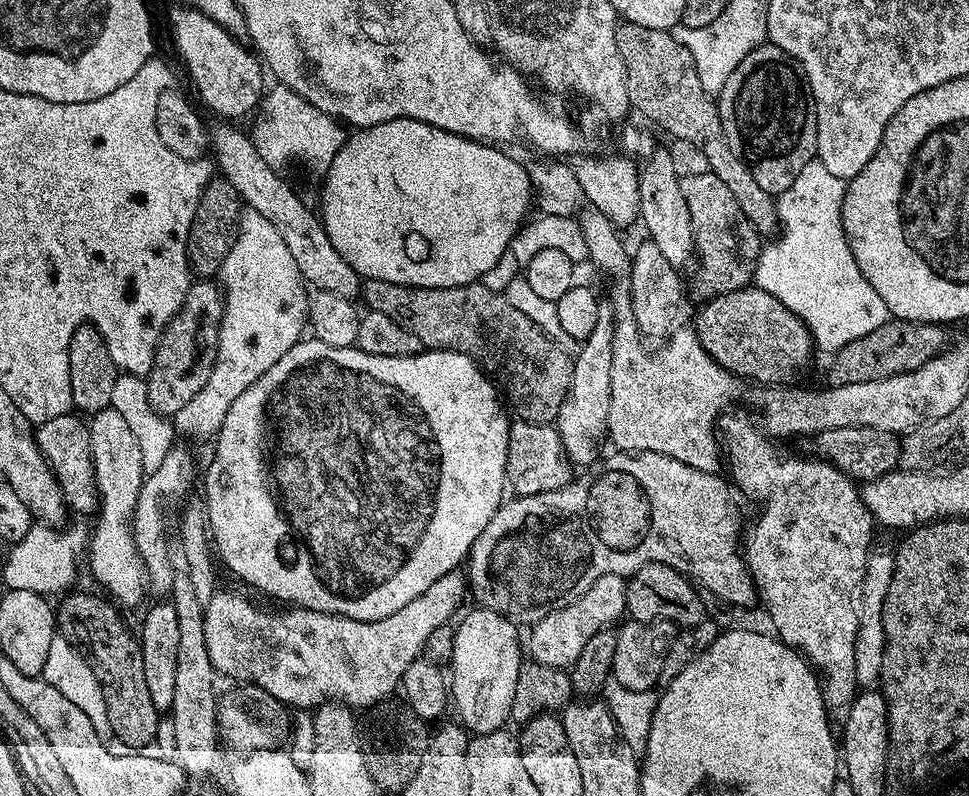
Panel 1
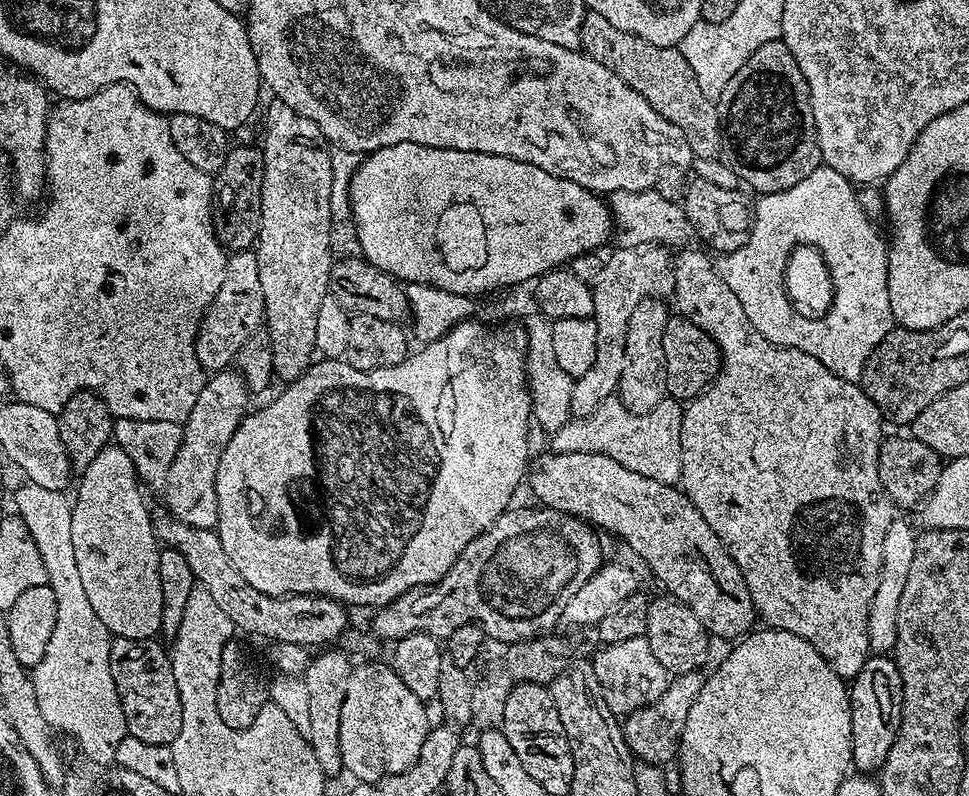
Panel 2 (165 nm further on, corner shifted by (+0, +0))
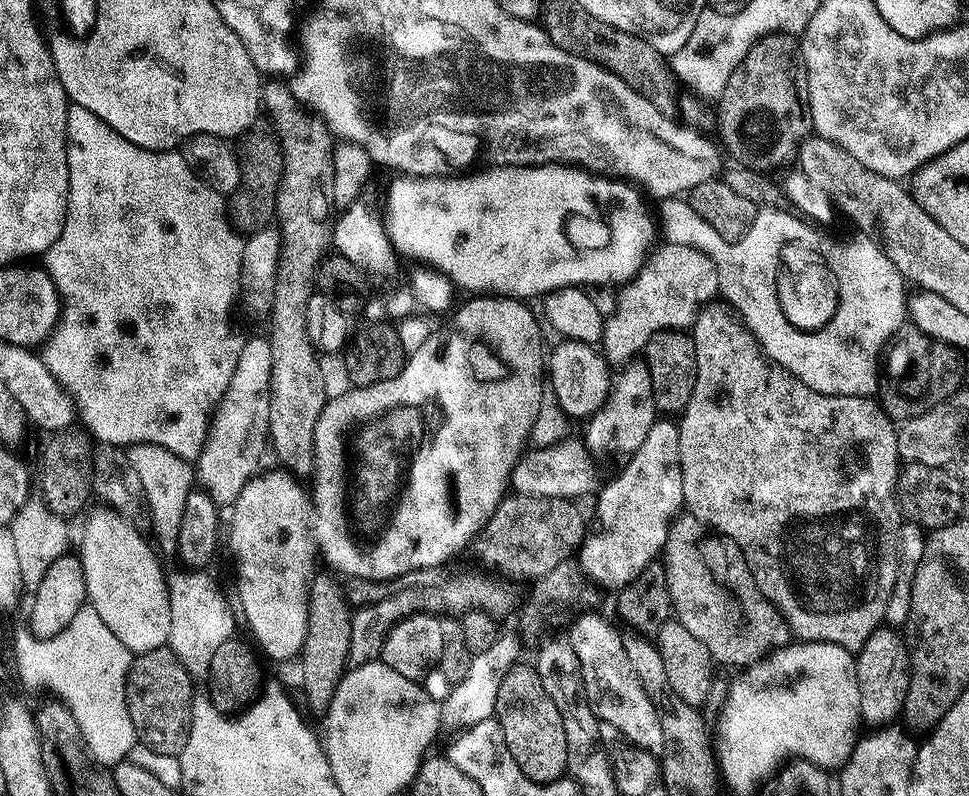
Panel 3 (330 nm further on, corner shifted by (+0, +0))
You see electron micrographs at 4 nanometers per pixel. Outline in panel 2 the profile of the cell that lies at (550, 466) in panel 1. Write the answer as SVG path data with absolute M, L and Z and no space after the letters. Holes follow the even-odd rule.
M553 452L548 456L540 456L531 461L530 471L526 476L526 484L532 487L539 503L546 508L564 512L568 516L578 516L581 520L611 533L626 541L634 554L646 558L655 579L664 583L669 597L694 610L696 617L704 623L713 637L721 636L724 640L735 641L753 631L758 617L752 606L744 572L728 553L727 544L723 544L710 530L710 522L698 514L698 506L690 502L690 498L676 484L658 482L658 478L646 478L646 474L634 474L634 470L626 470L614 458L606 454L593 452Z

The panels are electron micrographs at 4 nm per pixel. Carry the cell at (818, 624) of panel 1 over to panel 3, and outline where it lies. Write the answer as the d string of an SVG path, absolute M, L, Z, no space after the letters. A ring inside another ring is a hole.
M727 303L705 304L696 315L690 335L696 351L696 381L692 387L690 402L678 420L684 508L707 524L712 531L727 536L739 546L754 582L760 587L760 593L784 615L784 621L788 623L793 637L804 642L817 640L823 644L837 644L853 654L859 652L872 631L881 627L883 620L880 619L888 608L888 599L896 584L896 543L900 540L900 520L902 521L896 499L896 477L902 467L898 454L897 425L875 399L867 396L827 396L818 390L810 390L810 386L787 372L781 364L772 362Z

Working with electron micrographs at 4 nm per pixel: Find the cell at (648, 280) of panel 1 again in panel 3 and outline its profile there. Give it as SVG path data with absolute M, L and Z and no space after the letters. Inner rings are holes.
M637 358L623 369L620 377L615 377L608 393L608 401L588 421L586 443L589 449L600 452L618 452L631 455L646 442L650 426L658 418L656 403L652 401L652 383L650 370L643 359Z

